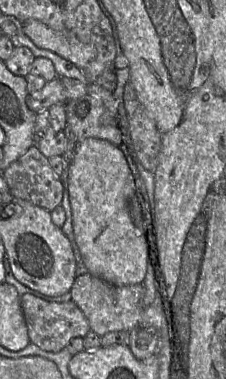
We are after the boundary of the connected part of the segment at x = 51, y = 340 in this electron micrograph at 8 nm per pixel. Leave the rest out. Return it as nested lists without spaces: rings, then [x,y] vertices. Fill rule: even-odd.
[[[24,294],[20,296],[20,301],[30,343],[44,351],[58,353],[65,349],[73,338],[84,338],[91,331],[84,313],[72,300],[64,303],[48,302],[33,295]]]

